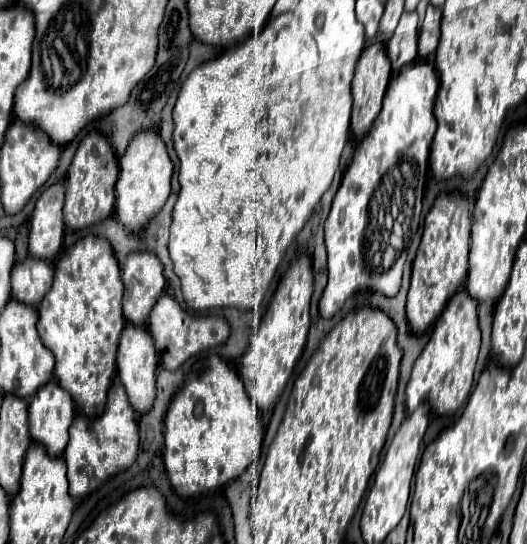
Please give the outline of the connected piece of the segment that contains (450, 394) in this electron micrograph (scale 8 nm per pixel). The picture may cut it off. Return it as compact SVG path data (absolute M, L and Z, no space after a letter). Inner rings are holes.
M460 288L448 302L446 310L434 324L432 336L422 350L416 366L412 368L410 382L406 386L406 408L412 412L418 404L428 402L434 414L454 414L468 398L472 388L474 364L480 350L480 324L478 324L478 302Z

